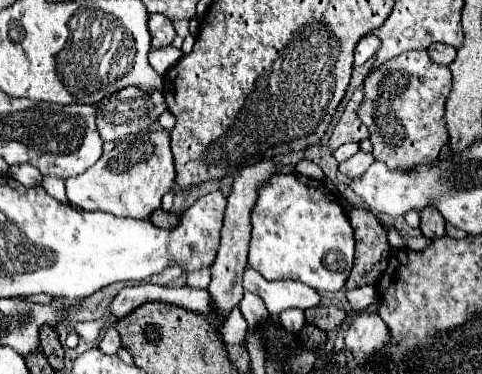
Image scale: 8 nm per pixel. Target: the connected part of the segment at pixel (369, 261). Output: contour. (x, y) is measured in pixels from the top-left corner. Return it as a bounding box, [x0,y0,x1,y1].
[347,207,389,289]

